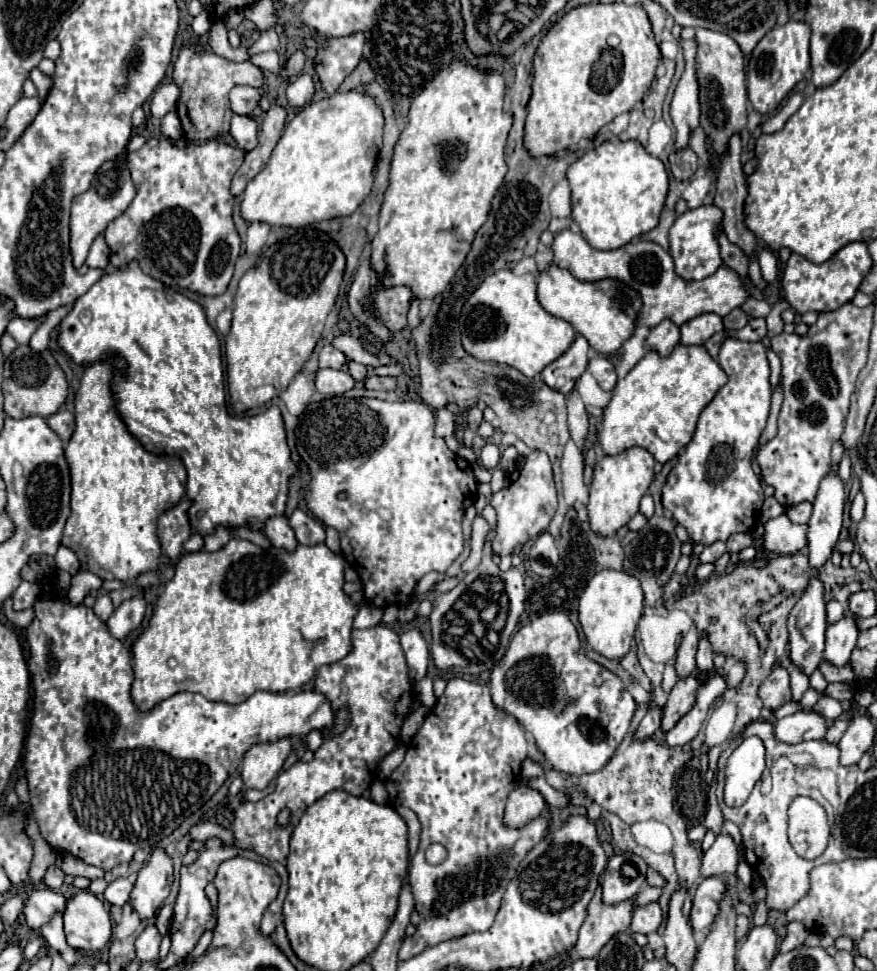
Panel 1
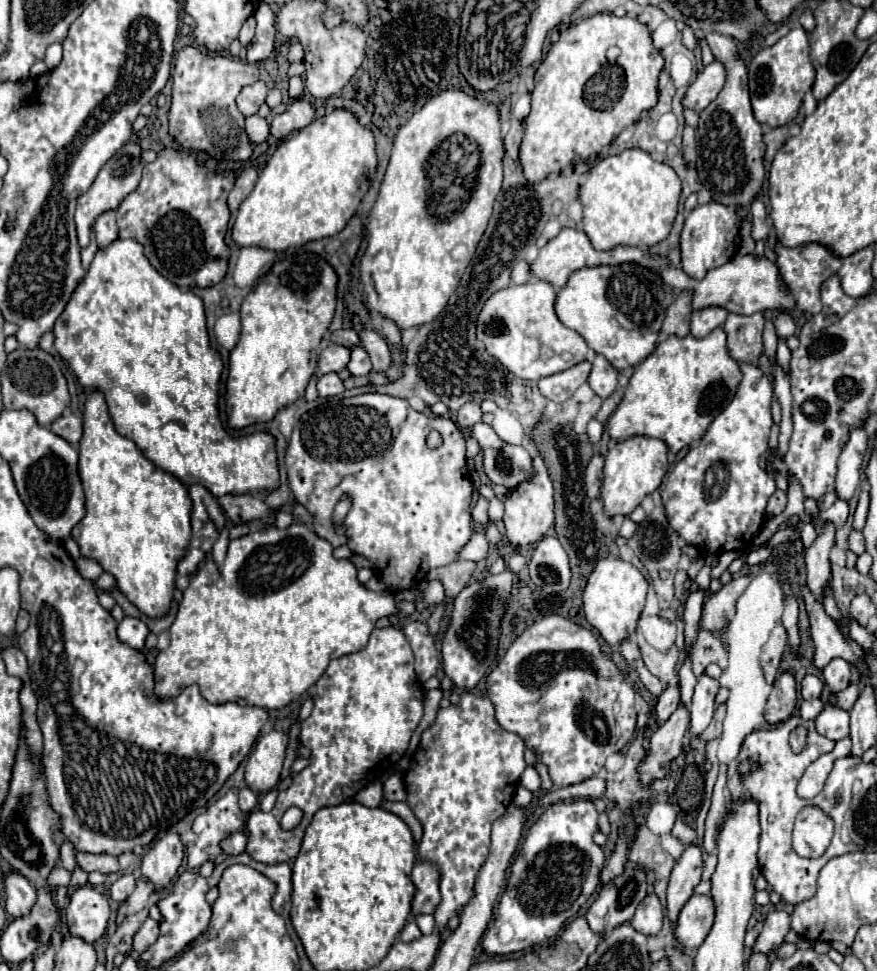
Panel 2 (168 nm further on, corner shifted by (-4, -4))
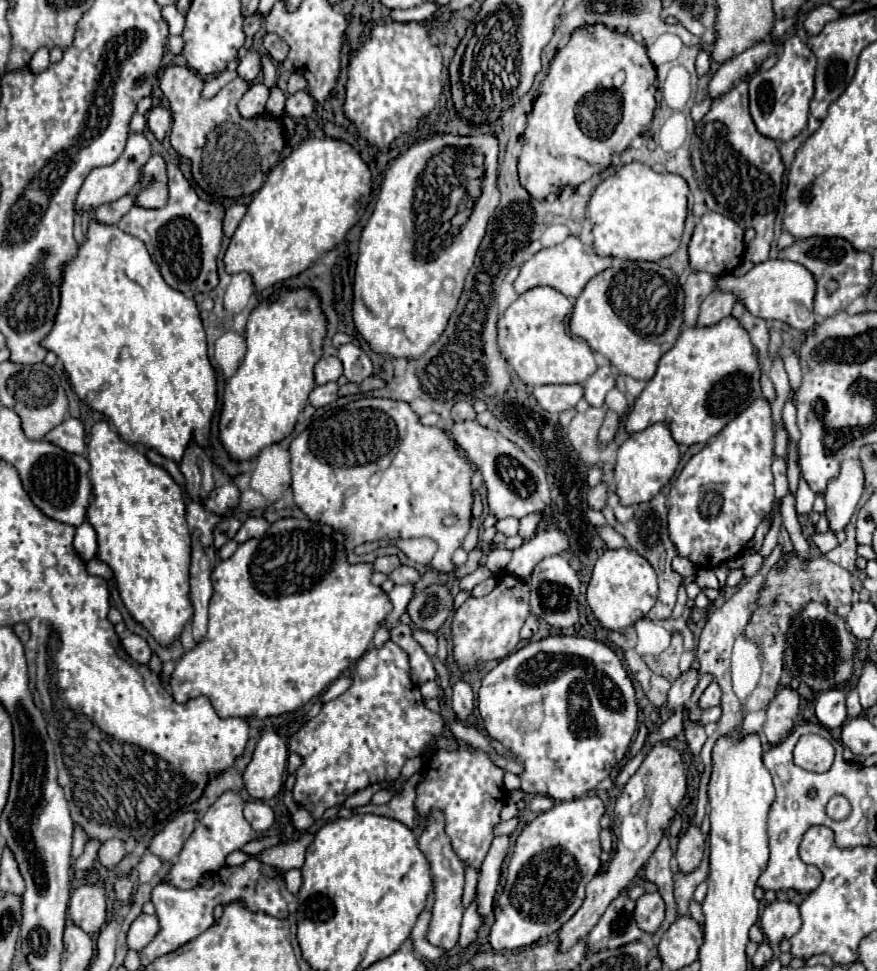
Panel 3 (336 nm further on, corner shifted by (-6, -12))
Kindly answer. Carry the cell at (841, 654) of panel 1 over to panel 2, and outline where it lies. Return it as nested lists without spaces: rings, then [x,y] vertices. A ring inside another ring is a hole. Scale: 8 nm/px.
[[[834,658],[826,668],[824,668],[824,680],[826,680],[826,686],[828,690],[834,694],[834,692],[840,692],[842,688],[846,688],[850,684],[850,676],[852,676],[852,666],[842,660],[842,658]]]

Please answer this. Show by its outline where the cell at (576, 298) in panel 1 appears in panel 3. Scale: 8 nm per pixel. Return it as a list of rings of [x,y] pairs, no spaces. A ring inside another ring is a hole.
[[[618,262],[618,266],[606,268],[586,284],[572,312],[570,332],[604,354],[620,374],[650,380],[662,354],[680,336],[682,308],[684,290],[670,268],[656,262]]]

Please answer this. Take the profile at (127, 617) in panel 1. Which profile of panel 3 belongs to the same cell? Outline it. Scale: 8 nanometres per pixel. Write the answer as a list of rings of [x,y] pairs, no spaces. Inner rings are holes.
[[[136,634],[126,636],[126,638],[122,640],[122,648],[124,648],[124,652],[126,652],[134,662],[138,662],[138,664],[148,664],[148,660],[150,660],[150,656],[152,656],[146,640],[142,640],[142,638],[136,636]]]

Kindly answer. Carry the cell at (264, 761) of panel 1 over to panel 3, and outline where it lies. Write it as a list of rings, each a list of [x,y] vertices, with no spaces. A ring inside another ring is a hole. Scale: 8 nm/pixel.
[[[264,732],[250,764],[244,770],[244,784],[252,798],[270,800],[284,784],[288,766],[288,744],[276,732]]]

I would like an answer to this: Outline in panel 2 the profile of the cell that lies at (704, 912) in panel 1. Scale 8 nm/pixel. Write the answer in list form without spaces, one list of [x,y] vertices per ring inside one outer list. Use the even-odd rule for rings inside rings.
[[[694,894],[682,908],[674,936],[686,950],[694,950],[702,944],[714,924],[714,900],[712,896]]]

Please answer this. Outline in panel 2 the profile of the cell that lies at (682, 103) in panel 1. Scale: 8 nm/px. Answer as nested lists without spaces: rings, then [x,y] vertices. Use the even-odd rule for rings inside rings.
[[[714,60],[712,64],[704,66],[698,72],[696,80],[688,86],[688,92],[682,98],[684,110],[702,112],[714,100],[714,96],[718,96],[718,92],[722,90],[722,84],[724,84],[724,68]]]

